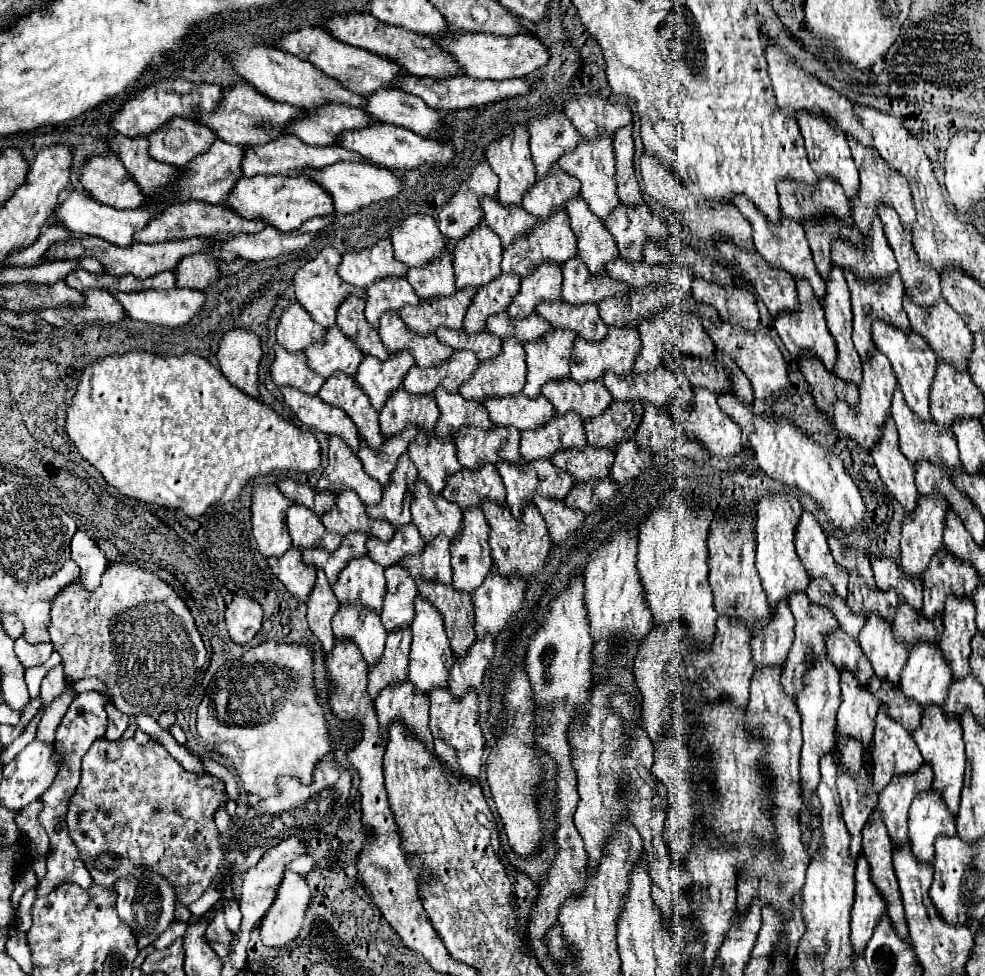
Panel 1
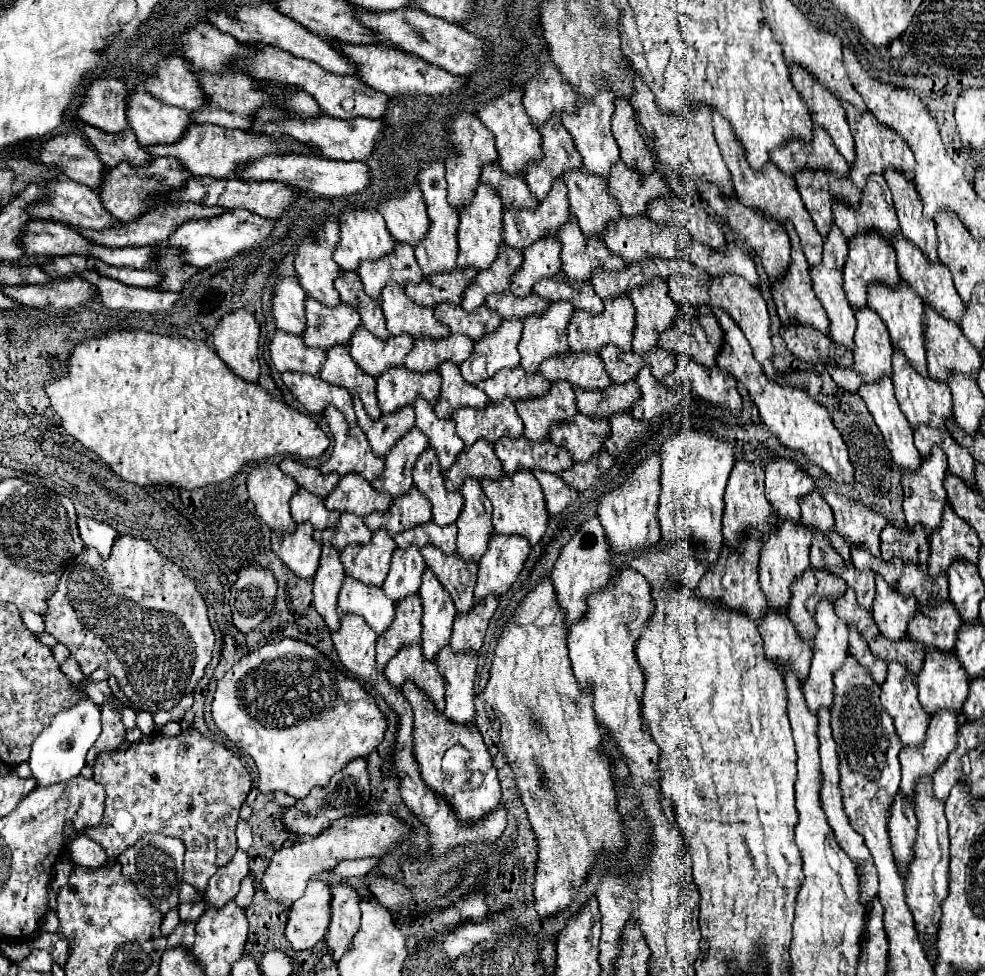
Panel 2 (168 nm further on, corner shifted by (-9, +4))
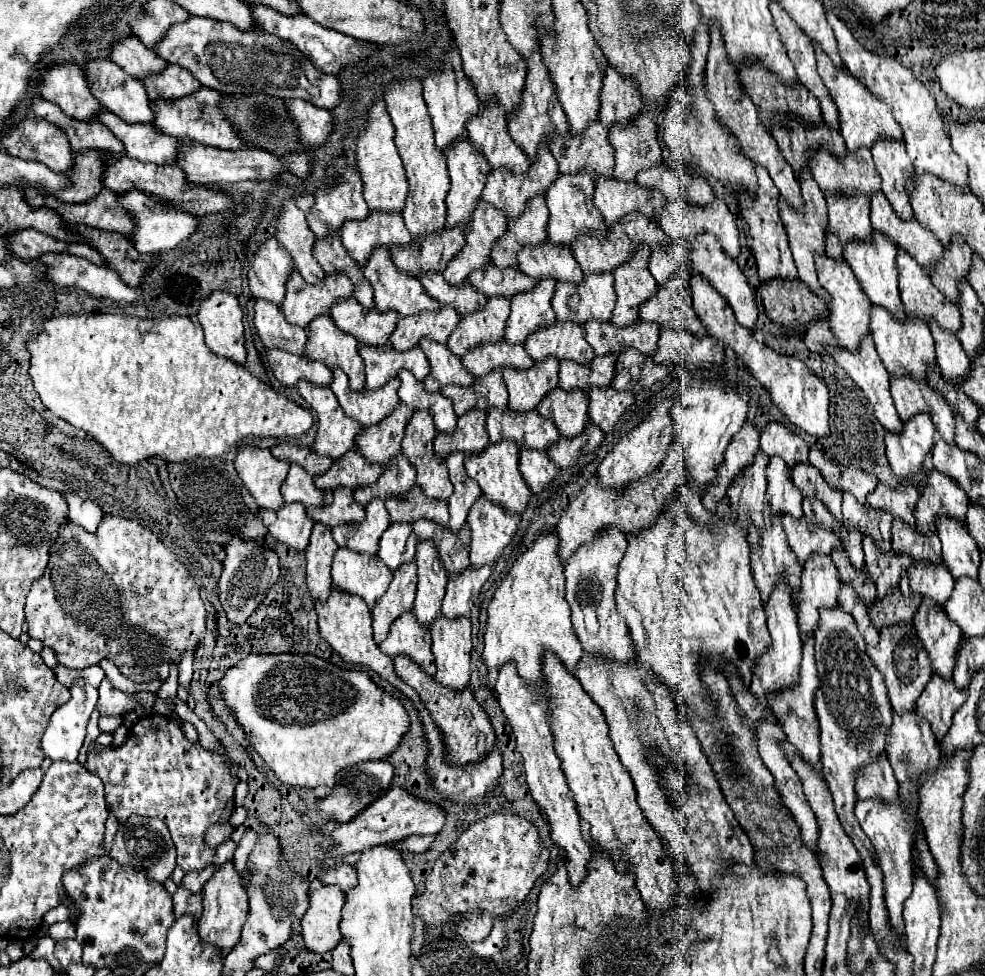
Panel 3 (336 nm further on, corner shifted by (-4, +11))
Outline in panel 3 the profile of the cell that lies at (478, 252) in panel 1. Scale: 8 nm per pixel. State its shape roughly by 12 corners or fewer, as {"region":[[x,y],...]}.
{"region":[[464,138],[446,152],[446,228],[470,228],[488,174]]}

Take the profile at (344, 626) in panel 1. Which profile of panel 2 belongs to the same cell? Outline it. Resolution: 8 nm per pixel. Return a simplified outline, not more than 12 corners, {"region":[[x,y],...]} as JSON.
{"region":[[345,575],[339,611],[361,615],[377,635],[387,631],[395,603],[381,587]]}

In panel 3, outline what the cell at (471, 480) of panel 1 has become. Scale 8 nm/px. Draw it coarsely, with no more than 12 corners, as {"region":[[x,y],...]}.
{"region":[[486,412],[458,418],[456,432],[436,434],[434,452],[480,454],[488,446]]}

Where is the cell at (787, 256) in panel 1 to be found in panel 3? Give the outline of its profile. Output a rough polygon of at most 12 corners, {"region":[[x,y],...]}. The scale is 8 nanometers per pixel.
{"region":[[716,24],[704,68],[714,114],[780,196],[804,210],[800,184],[738,86]]}

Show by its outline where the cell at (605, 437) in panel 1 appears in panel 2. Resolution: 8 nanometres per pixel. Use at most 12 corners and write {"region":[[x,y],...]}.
{"region":[[611,383],[605,389],[575,387],[579,413],[605,417],[631,411],[637,383]]}

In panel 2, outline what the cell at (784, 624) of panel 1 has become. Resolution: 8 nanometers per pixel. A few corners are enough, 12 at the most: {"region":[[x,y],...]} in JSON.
{"region":[[781,521],[761,549],[759,581],[779,611],[809,565],[803,523]]}

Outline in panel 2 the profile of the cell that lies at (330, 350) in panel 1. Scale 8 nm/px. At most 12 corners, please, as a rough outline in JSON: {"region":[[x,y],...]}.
{"region":[[305,301],[307,347],[347,345],[359,313]]}

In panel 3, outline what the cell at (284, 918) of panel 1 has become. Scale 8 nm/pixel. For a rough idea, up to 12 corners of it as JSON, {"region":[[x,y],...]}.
{"region":[[334,886],[308,892],[300,920],[306,950],[330,952],[342,938],[344,894]]}

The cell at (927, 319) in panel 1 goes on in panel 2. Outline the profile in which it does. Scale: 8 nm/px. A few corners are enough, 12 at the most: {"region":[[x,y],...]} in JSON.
{"region":[[901,233],[891,239],[899,275],[923,303],[959,323],[965,303],[949,269]]}

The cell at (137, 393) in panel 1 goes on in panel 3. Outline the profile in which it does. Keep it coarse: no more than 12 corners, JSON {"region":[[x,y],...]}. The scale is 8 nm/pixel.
{"region":[[242,308],[82,314],[28,340],[40,400],[122,464],[298,438]]}

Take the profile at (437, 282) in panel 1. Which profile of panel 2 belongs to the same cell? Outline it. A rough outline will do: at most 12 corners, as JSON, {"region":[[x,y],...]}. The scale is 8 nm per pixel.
{"region":[[423,163],[417,181],[429,231],[415,245],[425,275],[451,271],[459,211],[447,201],[445,163]]}

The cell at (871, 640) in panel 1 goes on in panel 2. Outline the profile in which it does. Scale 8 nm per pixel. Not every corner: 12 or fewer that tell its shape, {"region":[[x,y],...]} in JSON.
{"region":[[875,575],[871,607],[887,639],[907,633],[917,609],[913,595],[901,595]]}

